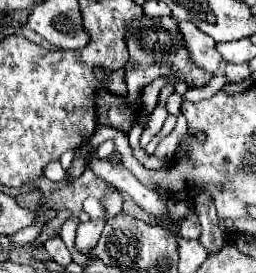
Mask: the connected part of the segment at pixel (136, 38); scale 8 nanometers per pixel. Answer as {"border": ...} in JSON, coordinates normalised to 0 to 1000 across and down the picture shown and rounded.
{"border":[[[629,59],[629,66],[574,66],[512,81],[496,95],[496,176],[504,176],[504,220],[488,242],[488,308],[496,308],[496,388],[535,388],[543,410],[559,396],[559,330],[582,315],[605,286],[660,286],[668,308],[730,300],[746,322],[793,322],[832,286],[824,264],[793,256],[785,242],[762,242],[730,198],[730,168],[715,168],[715,132],[699,125],[699,95],[676,59]]]}

